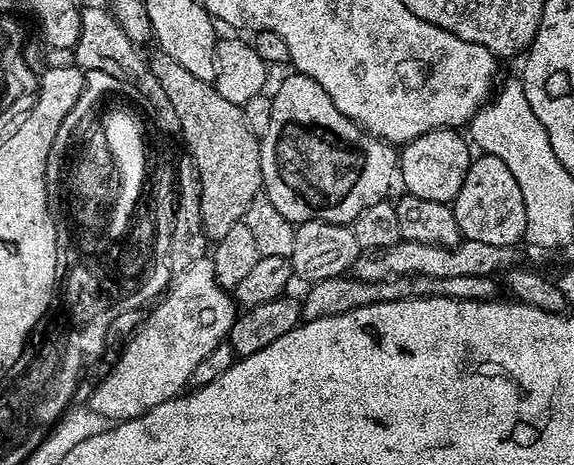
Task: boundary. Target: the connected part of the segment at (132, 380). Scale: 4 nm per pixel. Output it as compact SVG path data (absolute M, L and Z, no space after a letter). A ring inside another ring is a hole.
M209 257L196 260L196 264L188 264L188 268L173 275L168 289L153 303L152 309L142 327L127 340L114 367L90 394L89 409L100 412L100 416L111 423L138 418L156 408L156 404L179 397L192 372L196 372L196 364L200 364L212 348L227 341L236 317L231 291L216 280L214 263Z

